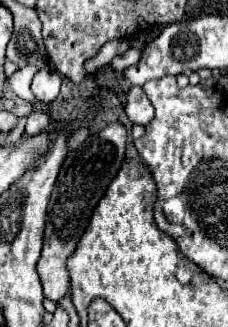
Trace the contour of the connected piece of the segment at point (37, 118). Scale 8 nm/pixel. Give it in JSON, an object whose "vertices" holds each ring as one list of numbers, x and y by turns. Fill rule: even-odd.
{"vertices":[[33,111,29,117,27,117,27,125,25,125,25,133,27,135,35,135,35,133,39,133,43,127,47,127,49,125,49,115,45,115,45,113,37,113,37,111]]}

